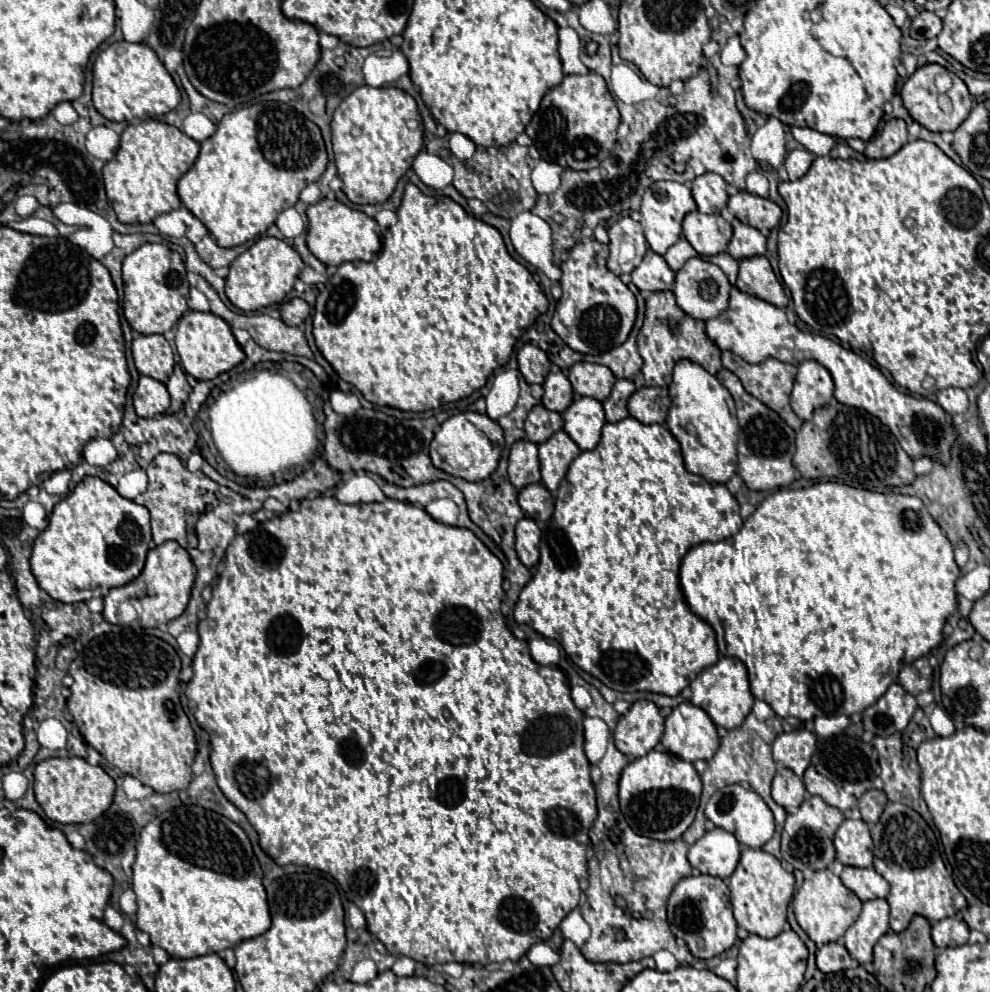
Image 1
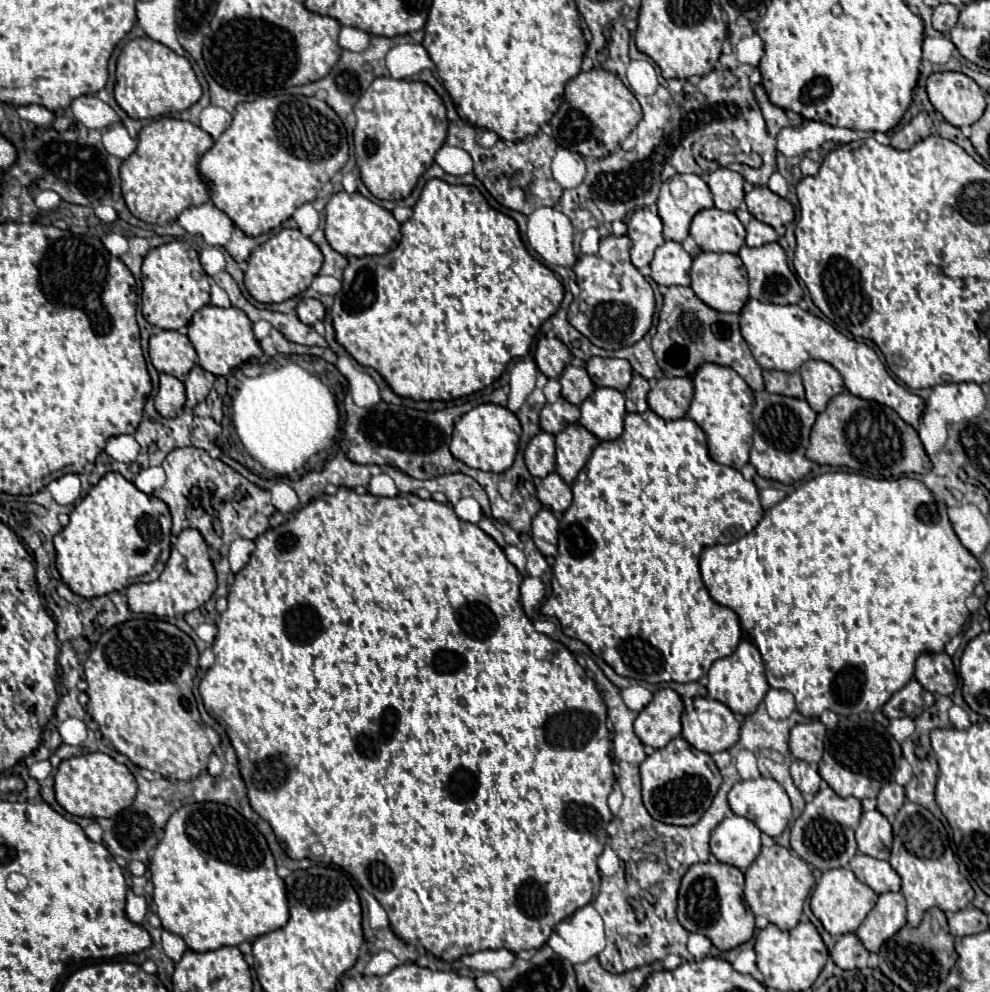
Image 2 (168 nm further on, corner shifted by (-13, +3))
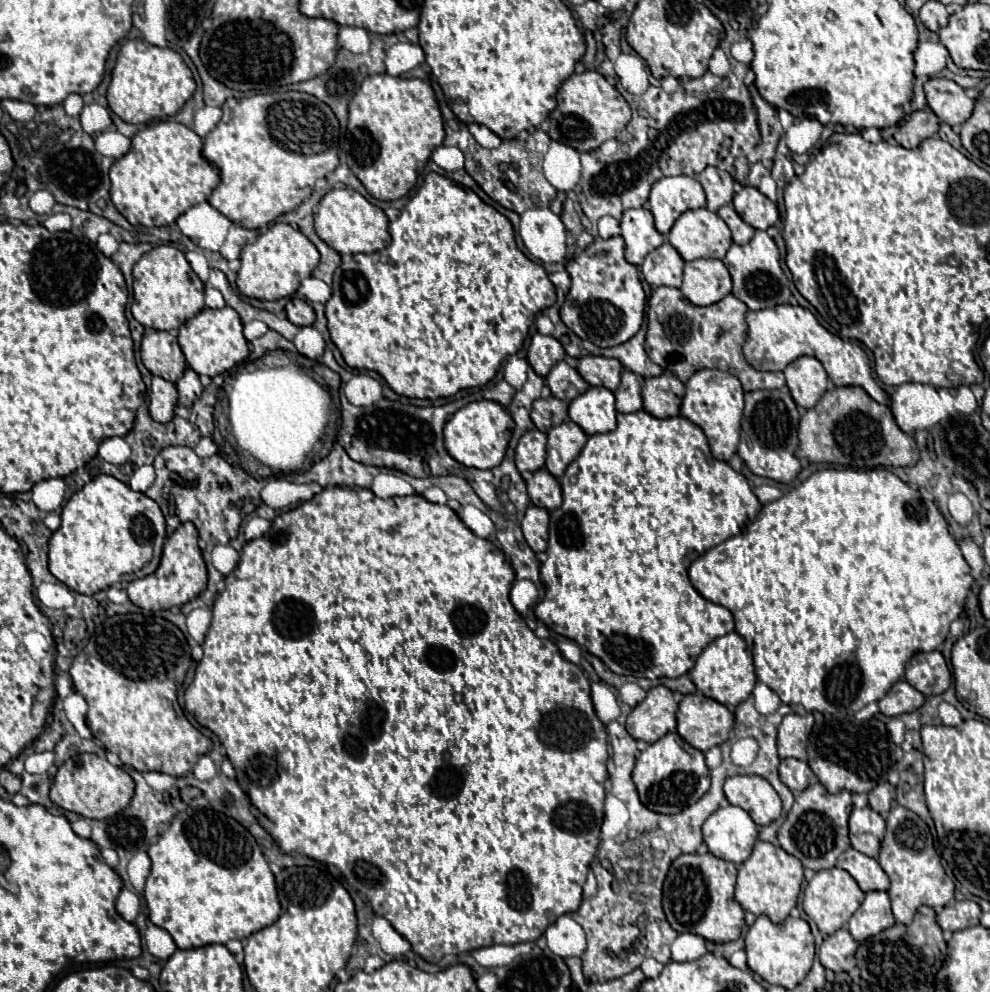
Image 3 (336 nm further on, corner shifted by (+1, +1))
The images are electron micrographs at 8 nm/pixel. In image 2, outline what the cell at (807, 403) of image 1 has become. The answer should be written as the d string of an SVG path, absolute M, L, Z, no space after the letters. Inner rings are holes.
M808 360L800 368L800 376L806 388L806 402L814 412L824 412L832 396L844 392L840 372L824 360Z

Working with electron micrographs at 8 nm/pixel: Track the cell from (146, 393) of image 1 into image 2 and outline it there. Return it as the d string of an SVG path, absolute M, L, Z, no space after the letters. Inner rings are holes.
M160 374L160 388L154 398L158 414L162 414L164 418L174 418L178 410L182 410L184 402L186 402L184 384L170 374Z

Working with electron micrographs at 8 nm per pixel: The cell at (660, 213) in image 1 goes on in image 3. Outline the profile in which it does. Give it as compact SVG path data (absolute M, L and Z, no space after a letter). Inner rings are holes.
M672 176L662 178L652 186L648 202L654 214L656 230L668 234L682 212L706 206L706 196L696 178Z

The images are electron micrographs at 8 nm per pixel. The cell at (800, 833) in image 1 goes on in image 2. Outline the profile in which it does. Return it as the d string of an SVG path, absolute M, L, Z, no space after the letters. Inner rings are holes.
M822 782L820 792L814 796L810 804L806 804L802 816L792 826L790 844L792 850L808 864L818 868L820 872L830 868L846 868L848 862L856 856L856 840L854 828L858 826L862 814L862 806L856 798L840 798L828 784Z

